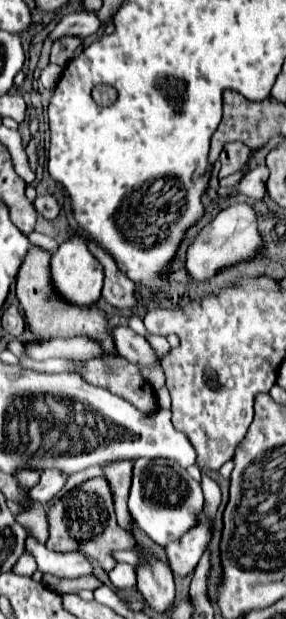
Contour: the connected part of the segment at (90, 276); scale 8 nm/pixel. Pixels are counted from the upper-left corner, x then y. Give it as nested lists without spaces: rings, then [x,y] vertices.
[[[77,235],[69,237],[53,253],[51,273],[53,273],[53,283],[57,285],[57,293],[61,293],[61,297],[73,301],[73,305],[93,305],[101,297],[101,287],[103,287],[103,277],[105,277],[103,267],[89,251],[87,241]]]

